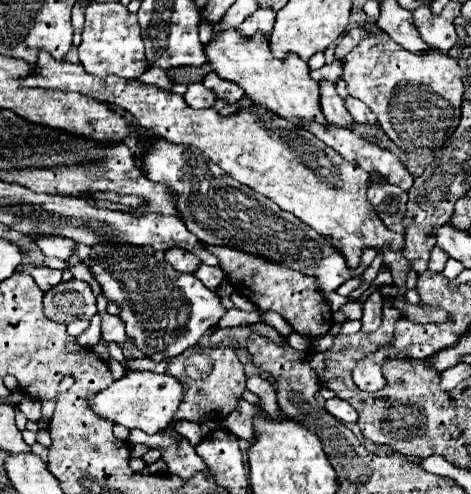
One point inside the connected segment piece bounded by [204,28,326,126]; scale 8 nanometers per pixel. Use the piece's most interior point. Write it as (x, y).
(283, 85)

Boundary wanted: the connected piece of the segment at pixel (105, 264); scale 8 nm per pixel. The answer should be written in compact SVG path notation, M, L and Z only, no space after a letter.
M98 244L92 246L92 252L94 252L92 270L96 274L96 280L100 282L108 300L118 302L122 306L120 318L126 324L126 334L136 340L136 346L140 346L140 350L148 358L162 360L182 354L186 348L196 346L198 340L210 328L214 328L216 322L226 314L226 308L212 290L208 290L194 274L176 272L164 260L164 254L154 248L136 248L132 244Z

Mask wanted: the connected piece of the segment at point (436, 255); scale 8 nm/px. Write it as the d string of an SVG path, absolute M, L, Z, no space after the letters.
M434 248L434 250L432 250L432 254L430 254L428 270L432 270L432 272L442 272L442 270L444 270L446 260L448 260L448 256L442 256L442 250L440 250L440 248Z

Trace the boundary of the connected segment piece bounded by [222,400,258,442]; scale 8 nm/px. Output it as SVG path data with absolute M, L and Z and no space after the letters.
M240 400L238 408L224 418L222 426L228 428L230 432L234 432L238 438L244 438L244 440L252 442L254 440L252 420L254 420L256 414L258 414L258 408L254 404L248 404L246 400Z

